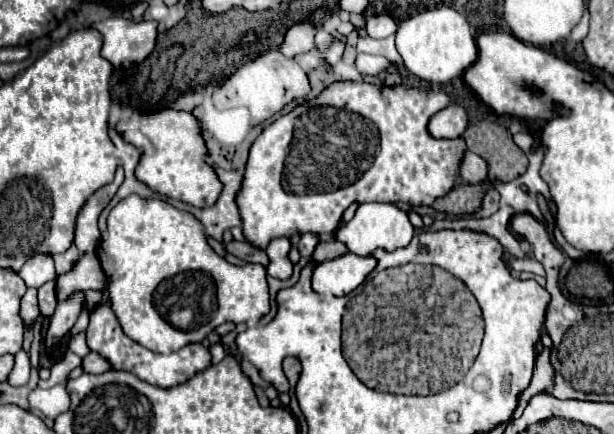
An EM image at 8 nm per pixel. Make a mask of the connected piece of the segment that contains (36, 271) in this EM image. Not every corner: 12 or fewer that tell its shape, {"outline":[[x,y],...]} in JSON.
{"outline":[[47,254],[33,256],[19,272],[27,286],[53,280],[55,266]]}

